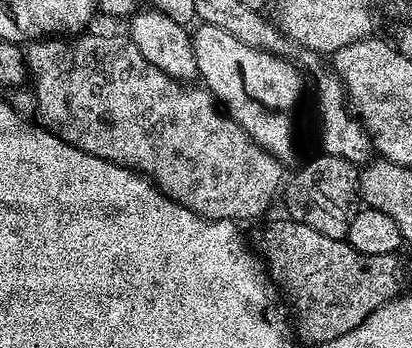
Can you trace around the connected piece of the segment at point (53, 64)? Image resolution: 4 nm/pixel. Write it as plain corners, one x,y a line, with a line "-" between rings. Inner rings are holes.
82,32
76,36
50,36
28,43
23,57
28,77
31,79
31,86
33,82
33,98
37,101
36,121
53,133
55,137
61,138
67,144
71,144
91,156
99,156
99,160
114,162
120,166
125,166
128,170
135,170
139,174
144,174
154,186
161,189
161,193
166,198
175,200
181,206
186,206
192,214
199,218
214,222
236,220
241,223
247,221
248,218
263,217
268,212
269,205
276,198
278,201
279,191
283,186
283,177
281,178
283,163
281,159
263,149
235,119
230,118
208,90
197,84
176,82
171,76
159,72
159,68
155,68
155,64
151,64
147,60
147,56
143,56
143,52
139,52
139,48
135,48
135,44
128,37
108,38
105,34
89,33

